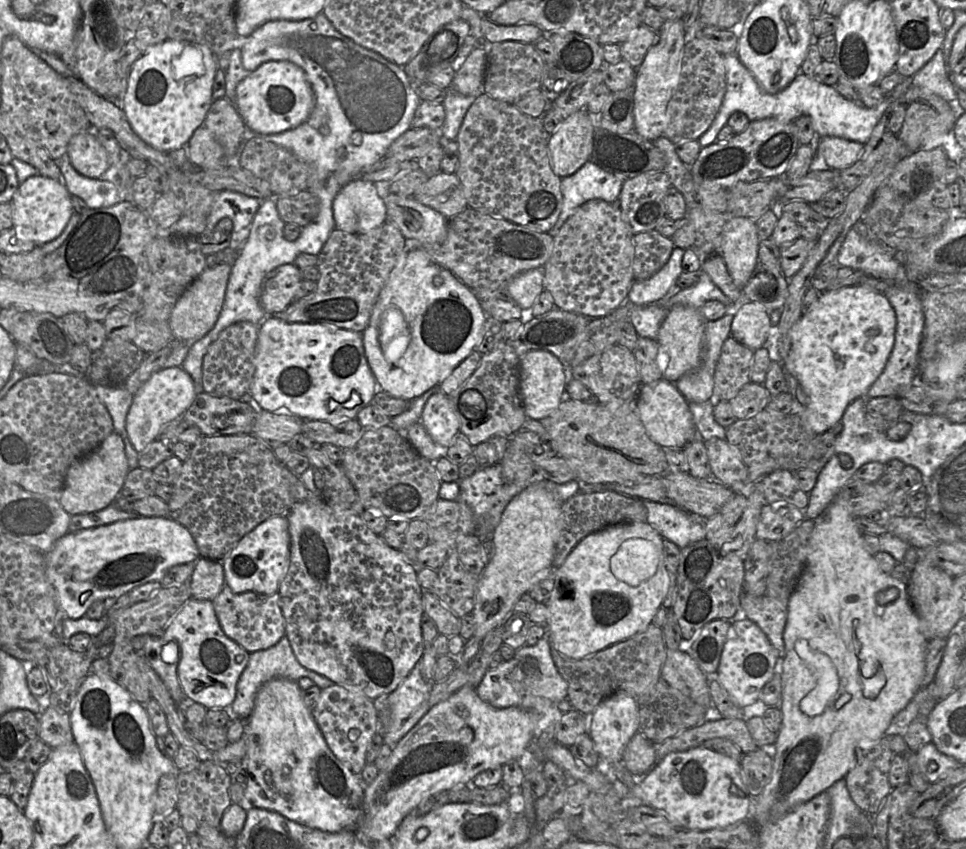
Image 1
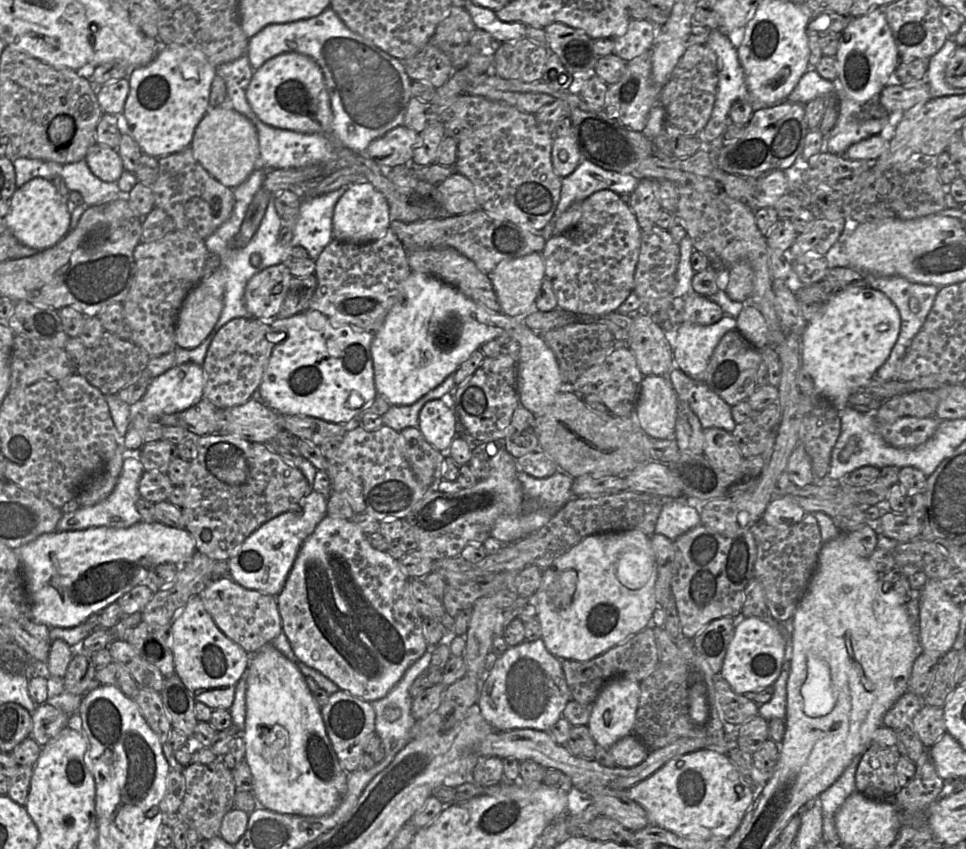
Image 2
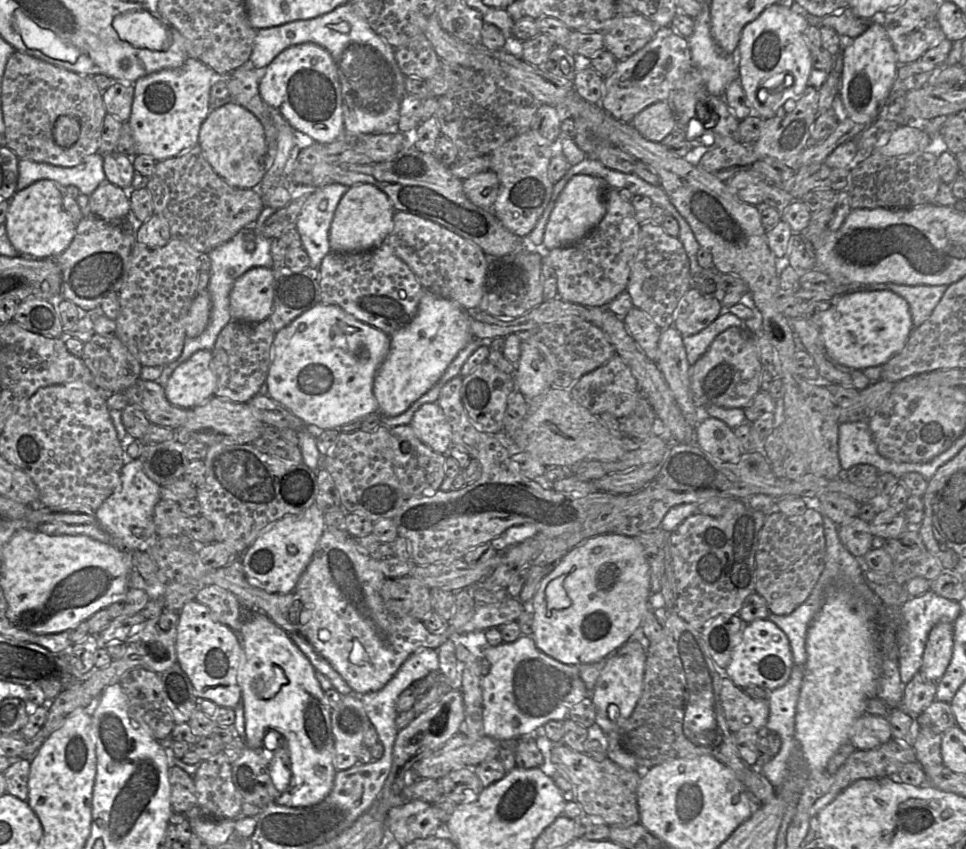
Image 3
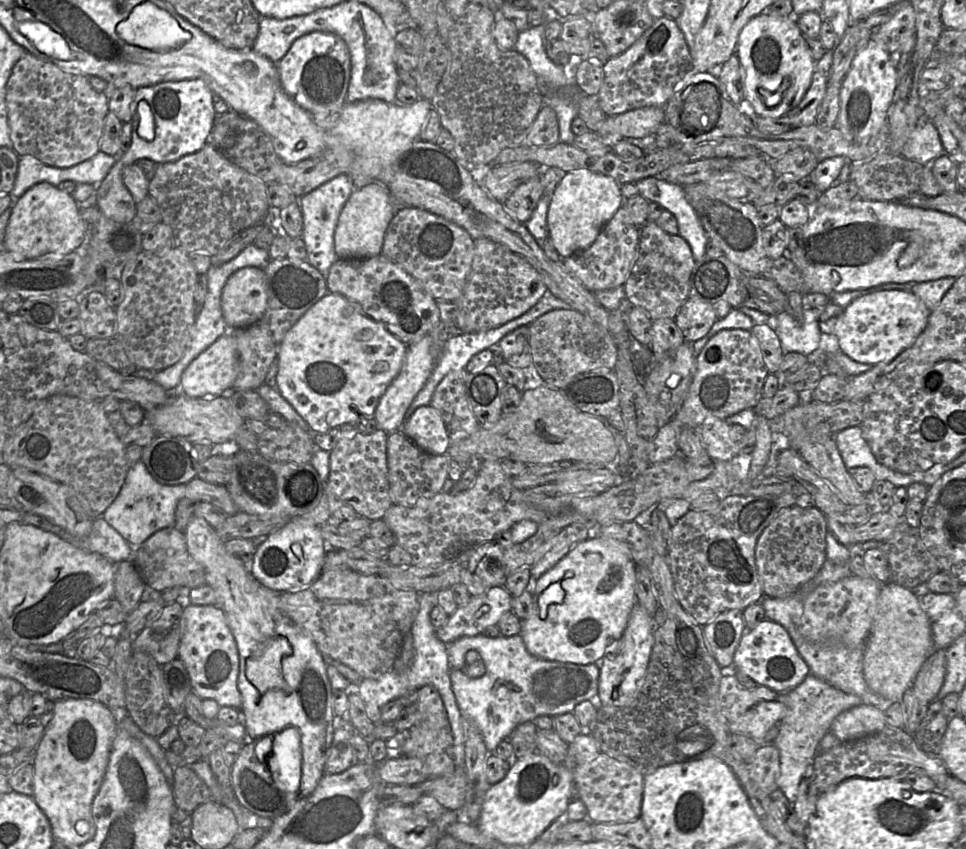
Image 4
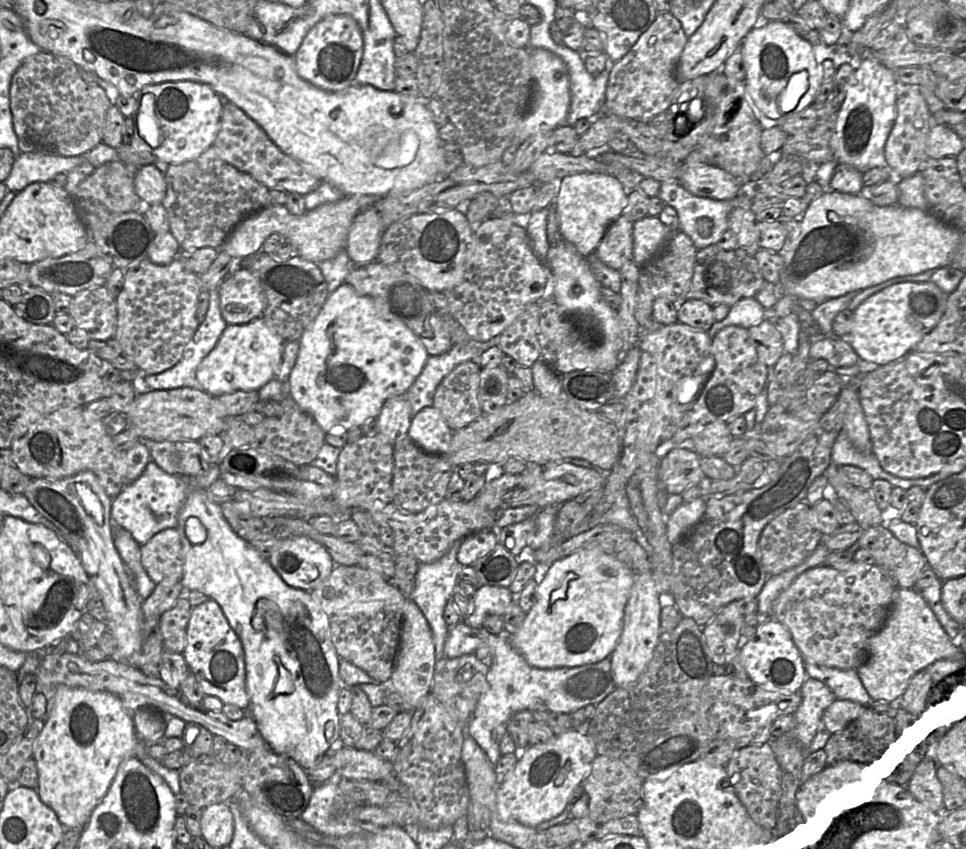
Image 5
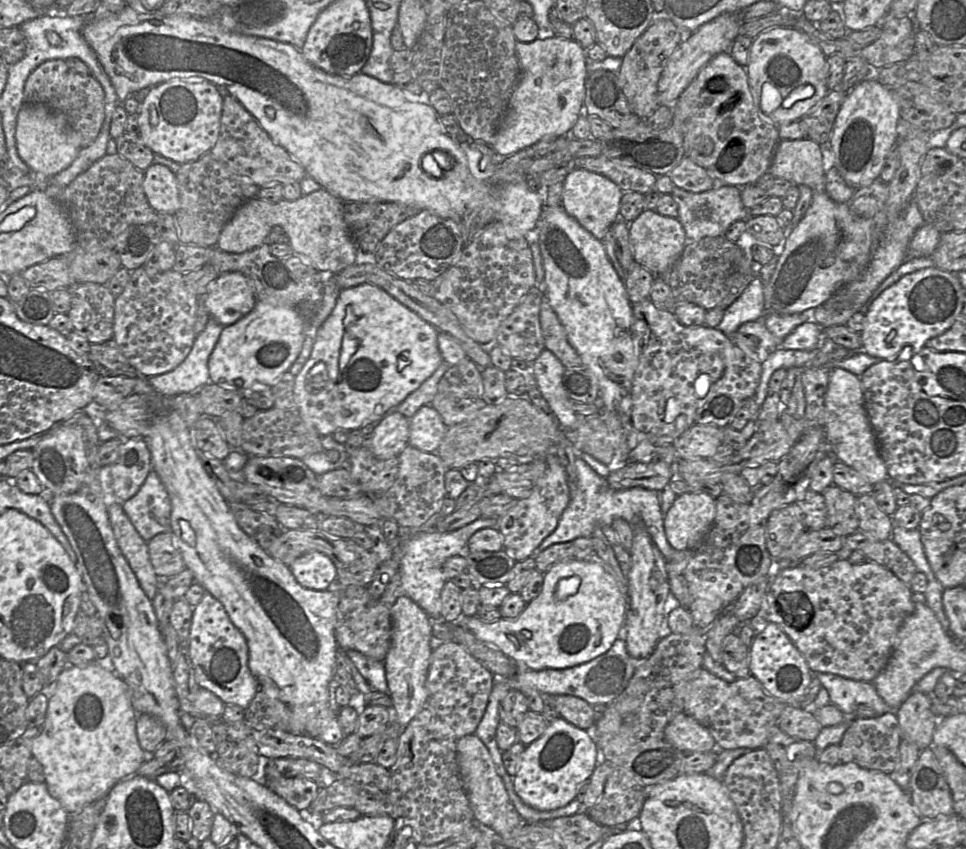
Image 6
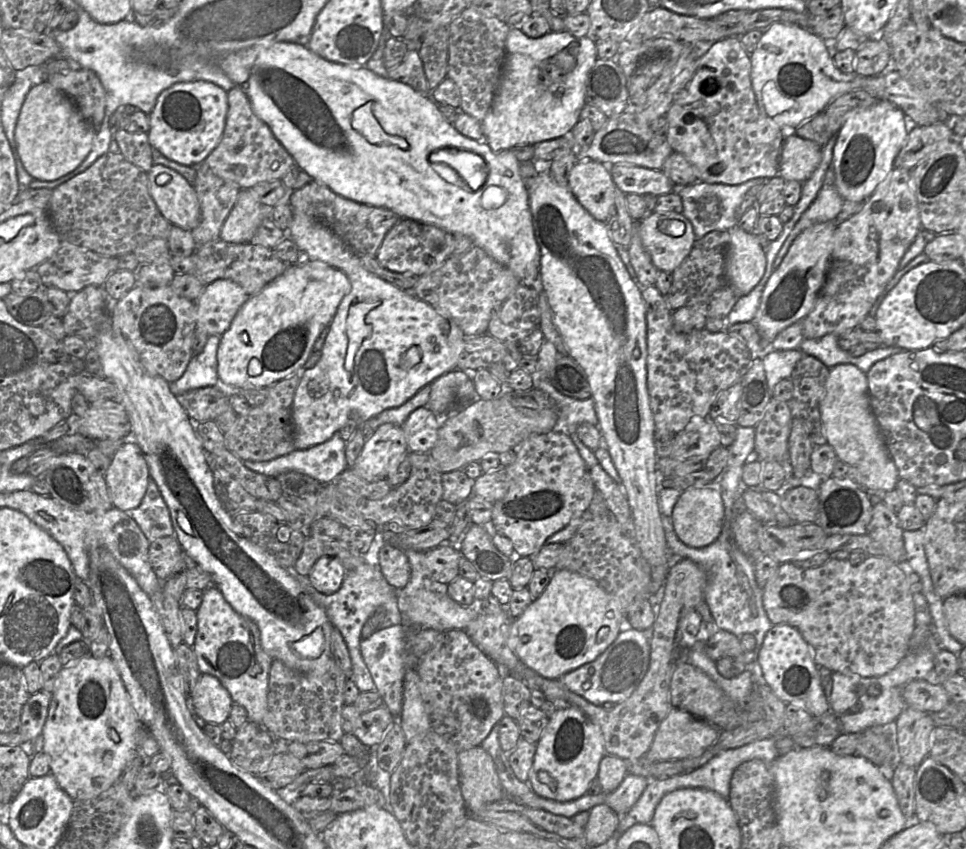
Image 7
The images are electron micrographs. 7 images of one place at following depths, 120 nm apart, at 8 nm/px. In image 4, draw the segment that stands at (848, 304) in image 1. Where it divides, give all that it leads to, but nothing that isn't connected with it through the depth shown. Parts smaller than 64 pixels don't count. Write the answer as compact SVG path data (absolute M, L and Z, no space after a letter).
M888 290L853 300L838 318L834 337L839 349L852 360L875 366L893 361L913 345L927 325L931 312L909 291Z

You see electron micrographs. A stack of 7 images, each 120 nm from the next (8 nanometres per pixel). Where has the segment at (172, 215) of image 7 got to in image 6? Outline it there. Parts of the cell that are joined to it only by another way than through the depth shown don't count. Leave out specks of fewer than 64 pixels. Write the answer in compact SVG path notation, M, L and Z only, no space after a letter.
M152 163L144 171L143 190L157 213L174 215L179 209L179 190L176 174L168 167Z

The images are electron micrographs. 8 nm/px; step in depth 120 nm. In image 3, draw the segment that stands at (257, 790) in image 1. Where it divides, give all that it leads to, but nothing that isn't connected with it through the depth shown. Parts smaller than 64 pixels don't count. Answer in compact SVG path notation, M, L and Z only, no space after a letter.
M256 613L246 622L239 632L240 642L242 644L242 663L238 671L238 683L241 689L241 697L244 706L245 718L245 745L251 749L265 747L269 750L277 751L279 747L284 748L289 756L289 769L291 772L290 781L285 791L279 792L275 803L288 807L309 807L323 801L332 790L336 768L334 766L334 737L331 727L331 706L329 705L324 690L321 688L318 680L315 677L316 669L311 664L309 659L303 654L299 647L291 640L286 631L275 624L269 617L263 613Z

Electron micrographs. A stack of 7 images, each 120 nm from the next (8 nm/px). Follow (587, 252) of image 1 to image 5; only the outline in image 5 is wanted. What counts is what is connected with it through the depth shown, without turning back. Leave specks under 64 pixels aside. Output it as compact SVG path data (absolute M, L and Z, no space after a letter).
M620 215L607 229L595 250L596 257L608 267L620 271L623 265L633 260L634 222Z

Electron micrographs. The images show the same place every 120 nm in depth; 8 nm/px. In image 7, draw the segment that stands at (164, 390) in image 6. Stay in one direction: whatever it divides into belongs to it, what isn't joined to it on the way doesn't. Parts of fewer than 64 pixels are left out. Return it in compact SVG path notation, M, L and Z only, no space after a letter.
M221 336L208 337L203 350L193 355L184 374L176 381L169 383L171 392L180 397L185 392L207 386L220 385L217 372L217 351Z

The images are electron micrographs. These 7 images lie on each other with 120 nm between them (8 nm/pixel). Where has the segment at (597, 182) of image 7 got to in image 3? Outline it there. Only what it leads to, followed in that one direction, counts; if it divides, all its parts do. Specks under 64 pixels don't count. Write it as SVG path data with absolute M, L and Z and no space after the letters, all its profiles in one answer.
M584 174L573 176L556 200L545 228L542 248L539 249L550 251L573 245L584 239L606 213L604 195L607 189L606 182L601 178Z

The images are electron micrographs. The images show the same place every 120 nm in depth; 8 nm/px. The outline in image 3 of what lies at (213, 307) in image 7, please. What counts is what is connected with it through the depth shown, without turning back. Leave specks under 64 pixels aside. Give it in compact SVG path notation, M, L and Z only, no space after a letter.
M255 267L236 279L230 292L232 319L259 323L272 313L274 274L272 268Z

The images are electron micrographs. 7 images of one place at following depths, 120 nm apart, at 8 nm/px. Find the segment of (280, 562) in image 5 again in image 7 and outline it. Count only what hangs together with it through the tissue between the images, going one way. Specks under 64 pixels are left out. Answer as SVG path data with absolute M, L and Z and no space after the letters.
M322 556L311 568L308 579L317 591L333 594L340 589L345 574L346 569L338 557Z

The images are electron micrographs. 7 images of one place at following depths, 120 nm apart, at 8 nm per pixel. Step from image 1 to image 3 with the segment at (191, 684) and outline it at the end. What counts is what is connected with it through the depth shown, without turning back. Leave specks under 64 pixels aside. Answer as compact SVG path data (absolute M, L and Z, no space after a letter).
M197 600L185 603L179 612L177 625L177 663L190 679L198 699L211 700L218 707L235 709L242 695L238 683L242 651L239 633L219 622L207 606Z

